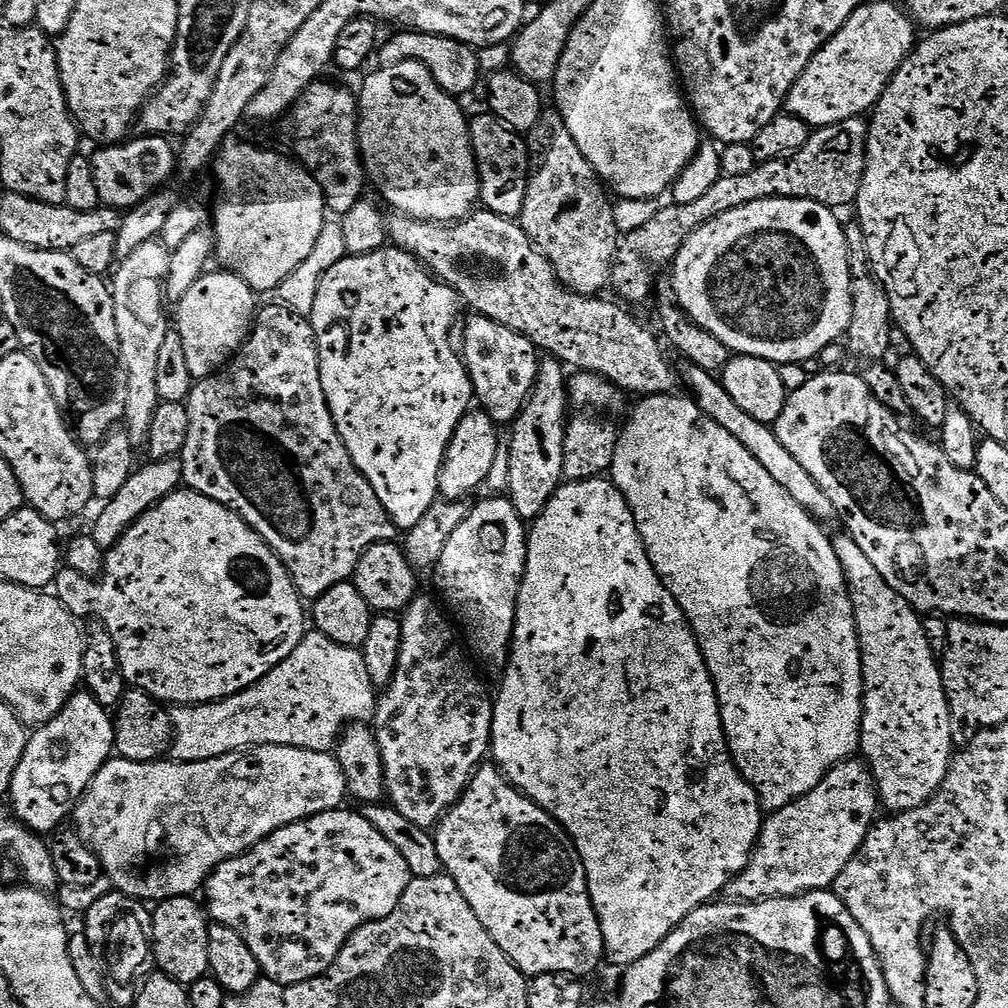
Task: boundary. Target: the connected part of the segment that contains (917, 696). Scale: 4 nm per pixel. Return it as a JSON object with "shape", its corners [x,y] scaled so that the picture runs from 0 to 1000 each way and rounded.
{"shape":[[[839,530],[824,533],[824,544],[829,548],[829,554],[833,559],[834,565],[837,567],[837,577],[841,583],[841,593],[845,598],[845,613],[849,618],[849,630],[852,636],[852,654],[853,666],[855,668],[855,705],[853,707],[853,741],[856,753],[862,762],[865,763],[865,771],[869,773],[869,785],[872,787],[871,794],[874,799],[881,801],[882,807],[902,806],[904,802],[910,802],[912,798],[918,798],[926,788],[933,782],[933,778],[937,775],[937,769],[940,766],[941,757],[946,749],[946,741],[944,742],[944,722],[946,723],[946,715],[944,707],[940,704],[940,690],[937,688],[937,674],[933,672],[933,662],[930,652],[925,652],[925,643],[921,640],[921,631],[917,628],[917,619],[912,615],[910,604],[904,599],[900,599],[888,585],[885,584],[875,573],[875,569],[871,569],[871,565],[867,565],[867,562],[863,558],[863,554],[859,554],[859,550],[855,550],[855,546],[851,546],[851,542]]]}

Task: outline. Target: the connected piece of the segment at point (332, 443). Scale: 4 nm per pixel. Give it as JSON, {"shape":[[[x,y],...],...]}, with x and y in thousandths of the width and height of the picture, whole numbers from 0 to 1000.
{"shape":[[[271,300],[257,307],[252,314],[250,327],[246,331],[246,336],[238,344],[238,348],[210,373],[191,380],[190,388],[188,389],[185,398],[187,407],[187,430],[183,445],[178,450],[180,460],[180,470],[182,479],[189,487],[200,490],[220,502],[224,502],[229,508],[234,508],[250,525],[259,532],[271,548],[278,553],[282,563],[290,571],[290,576],[294,579],[294,586],[302,593],[313,593],[322,587],[324,583],[335,577],[333,563],[337,567],[352,564],[353,559],[357,556],[357,551],[371,539],[374,539],[373,520],[361,508],[356,508],[353,504],[361,504],[366,499],[372,497],[373,491],[363,478],[363,474],[351,462],[339,435],[333,429],[333,421],[329,418],[329,412],[325,410],[324,401],[320,400],[312,384],[317,380],[317,350],[313,344],[313,331],[310,327],[310,322],[301,313],[294,313],[288,306],[283,306],[277,300]]]}

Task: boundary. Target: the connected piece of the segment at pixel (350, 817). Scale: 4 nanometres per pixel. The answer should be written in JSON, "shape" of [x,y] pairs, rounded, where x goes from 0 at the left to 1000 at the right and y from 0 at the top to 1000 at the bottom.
{"shape":[[[341,800],[328,802],[325,806],[316,806],[311,810],[305,810],[303,813],[296,813],[291,817],[286,817],[283,821],[272,823],[263,833],[257,833],[233,853],[225,854],[220,863],[207,865],[206,872],[200,881],[200,888],[202,887],[206,892],[205,908],[213,916],[232,923],[232,927],[236,927],[236,931],[244,935],[244,938],[248,940],[248,946],[252,946],[259,965],[279,978],[304,974],[308,970],[318,968],[332,954],[337,939],[345,934],[345,928],[352,921],[366,917],[368,913],[378,913],[383,907],[387,907],[391,899],[395,899],[405,878],[407,866],[403,855],[399,855],[399,849],[395,847],[395,843],[391,843],[391,839],[387,839],[387,835],[383,835],[383,831],[379,831],[379,827],[375,827],[375,823],[371,823],[371,819],[367,819],[365,813],[356,805],[344,806],[343,803],[344,801]]]}

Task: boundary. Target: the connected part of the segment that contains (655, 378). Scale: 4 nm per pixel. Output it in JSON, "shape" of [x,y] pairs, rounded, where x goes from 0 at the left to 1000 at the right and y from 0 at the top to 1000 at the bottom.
{"shape":[[[472,208],[467,212],[460,215],[458,218],[451,220],[430,220],[427,218],[412,218],[410,214],[399,214],[396,212],[390,213],[384,219],[384,233],[387,235],[388,241],[392,245],[398,246],[400,250],[405,250],[407,253],[413,255],[434,278],[438,278],[442,284],[446,284],[452,289],[453,295],[457,299],[460,298],[468,305],[467,309],[474,313],[481,313],[484,317],[494,319],[498,323],[502,323],[506,327],[518,330],[522,335],[526,335],[526,339],[530,339],[533,346],[537,350],[543,351],[549,356],[553,356],[556,360],[566,363],[570,368],[587,369],[592,370],[594,373],[601,377],[606,378],[607,381],[611,382],[614,388],[629,389],[632,393],[640,392],[664,392],[668,390],[675,381],[675,371],[673,367],[663,359],[661,359],[661,353],[655,343],[656,338],[654,334],[648,331],[647,328],[643,327],[639,322],[635,321],[625,311],[621,310],[618,303],[614,301],[607,301],[600,296],[588,295],[588,294],[572,294],[571,291],[567,290],[563,286],[560,285],[559,282],[553,278],[550,268],[546,264],[546,260],[540,253],[535,250],[528,238],[525,237],[522,231],[516,227],[515,221],[511,217],[495,214],[489,210],[483,208]]]}

